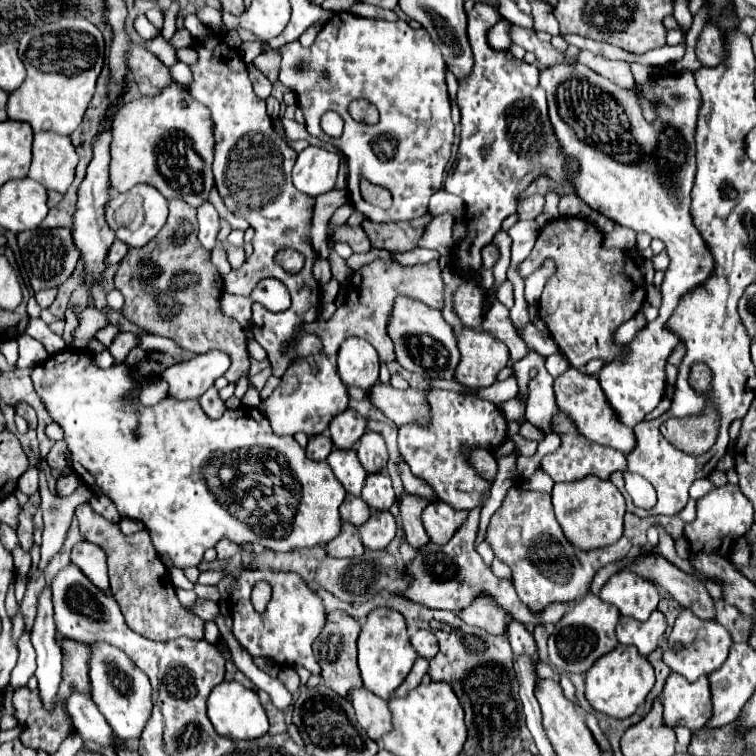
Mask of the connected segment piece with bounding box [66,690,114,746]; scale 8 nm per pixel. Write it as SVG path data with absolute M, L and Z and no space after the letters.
M72 690L66 704L68 704L68 712L72 716L74 728L78 730L82 740L94 740L98 744L112 746L112 740L114 740L112 730L110 730L106 718L102 718L98 706L94 706L94 700L90 698L90 694Z

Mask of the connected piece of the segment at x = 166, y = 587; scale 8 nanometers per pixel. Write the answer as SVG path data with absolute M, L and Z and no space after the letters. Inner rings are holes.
M80 504L76 508L76 518L80 522L80 532L84 540L98 544L106 552L112 596L134 632L150 640L172 640L180 636L188 636L192 640L204 638L205 621L188 612L178 602L174 584L168 576L168 568L158 558L158 552L154 550L150 534L146 530L136 532L132 536L124 536L118 524L112 524L104 516L96 514L90 504Z

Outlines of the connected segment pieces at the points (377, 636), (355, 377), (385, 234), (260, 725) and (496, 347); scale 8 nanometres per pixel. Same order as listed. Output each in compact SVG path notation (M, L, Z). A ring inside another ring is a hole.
M390 608L372 610L358 637L358 667L362 672L364 688L372 690L382 700L390 700L394 690L404 682L406 674L412 670L416 658L418 654L410 644L404 616Z
M348 338L342 342L336 368L346 386L368 390L378 382L378 354L364 338Z
M430 214L422 216L422 230L414 228L410 222L390 222L390 224L376 224L370 220L362 222L364 232L368 234L374 248L408 252L416 248L418 238L424 234L424 226L432 220Z
M224 680L216 688L212 688L212 692L208 696L208 718L220 736L226 736L232 740L254 740L268 732L266 710L260 704L258 694L250 688L244 688L238 682Z
M464 328L460 338L458 338L458 348L460 348L460 364L456 368L454 380L458 384L462 384L468 392L476 392L480 388L492 386L496 382L498 372L508 364L508 350L506 346L502 346L496 338L492 338L488 332L482 330L472 330L472 328Z

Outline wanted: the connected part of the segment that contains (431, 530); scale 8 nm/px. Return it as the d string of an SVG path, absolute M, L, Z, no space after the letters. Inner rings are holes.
M434 502L424 508L422 524L430 540L434 540L436 544L446 544L454 536L454 532L462 526L466 516L468 516L466 512L458 512L444 502Z

